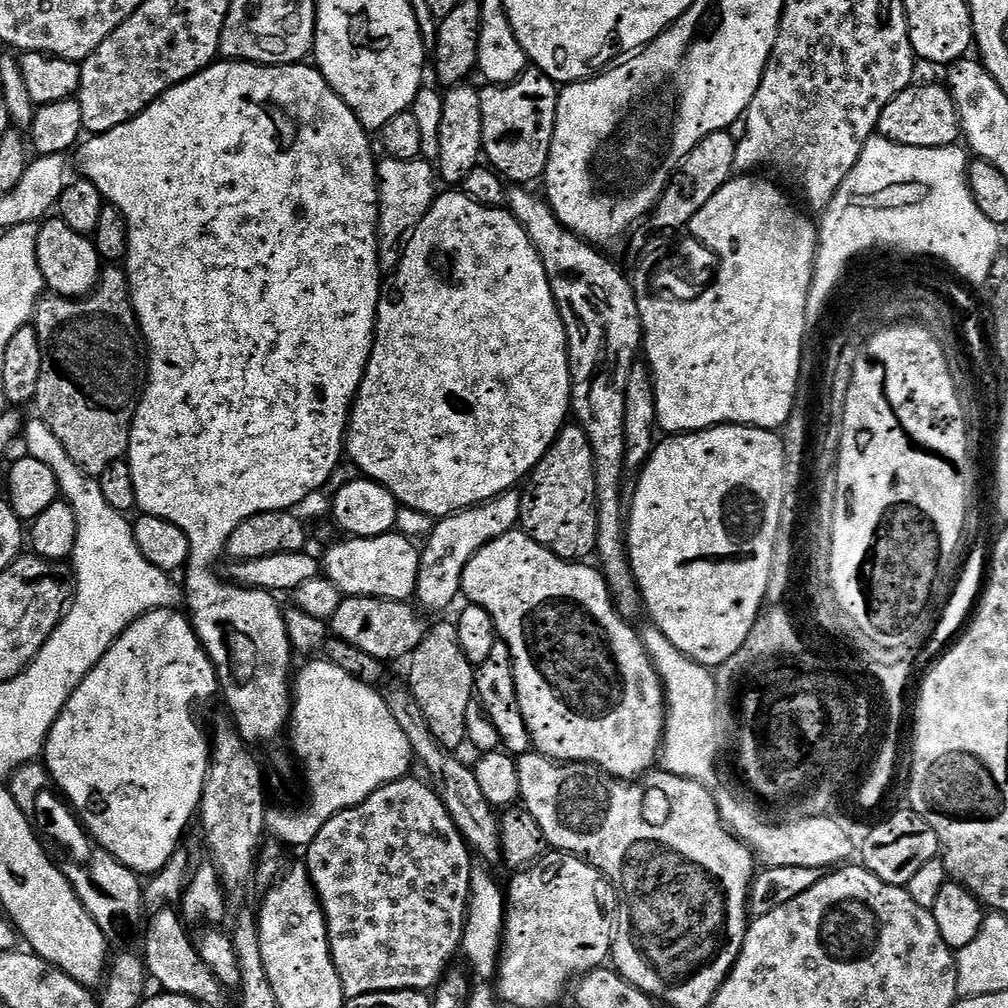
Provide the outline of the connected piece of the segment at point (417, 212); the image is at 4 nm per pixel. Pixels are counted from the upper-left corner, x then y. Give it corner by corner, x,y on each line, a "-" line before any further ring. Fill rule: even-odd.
385,157
377,163
378,236
381,241
396,240
411,233
416,223
428,213
428,207
438,195
438,176
431,161
421,158
400,160

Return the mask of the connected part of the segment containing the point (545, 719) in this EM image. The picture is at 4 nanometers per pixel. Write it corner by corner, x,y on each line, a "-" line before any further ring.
513,530
507,532
505,536
499,536
497,540
492,540
486,546
482,546
473,554
460,578
460,590
463,599
466,598
465,601
468,604
477,604
479,608
485,608
490,614
496,627
497,637
510,650
518,706
522,710
522,718
528,727
533,749
539,755
548,756
554,761
592,764
595,768
600,768
616,777
617,780
631,782
645,775
657,763
662,733
665,729
665,693
661,685
661,678
657,675
657,669
648,661
648,656
644,653
639,638
628,629
629,621
614,607
614,597
608,587
608,581
595,567
592,569
587,568
588,566
584,562
562,560
538,542
525,536
523,532

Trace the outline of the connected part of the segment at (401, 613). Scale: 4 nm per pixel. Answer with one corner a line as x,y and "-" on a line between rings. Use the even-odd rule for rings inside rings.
349,596
341,599
334,611
330,619
330,632
341,645
364,652
373,661
400,660
403,656
405,659
411,657
414,649
424,640
426,624
420,621
419,614
408,602
376,600
372,596

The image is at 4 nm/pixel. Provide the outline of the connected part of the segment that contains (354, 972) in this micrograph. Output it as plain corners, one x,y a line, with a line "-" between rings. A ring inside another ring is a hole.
412,779
396,780
393,784
382,786
377,792
372,792
370,798
366,798
358,806
336,812
334,818
330,818
330,822
326,822
322,826
322,830
318,830
318,834
306,848
308,876
316,887
320,907
324,910
332,962
338,972
338,978
342,982
344,995
348,998
365,996
371,992
411,992
430,987
443,974
448,959
455,952
457,955
464,938
464,922
468,919
470,889
474,883
473,876
470,876
473,857
470,855
470,849
464,843
460,831
454,826
451,814
446,810
444,803
437,798
435,791
423,779
421,779
422,781

